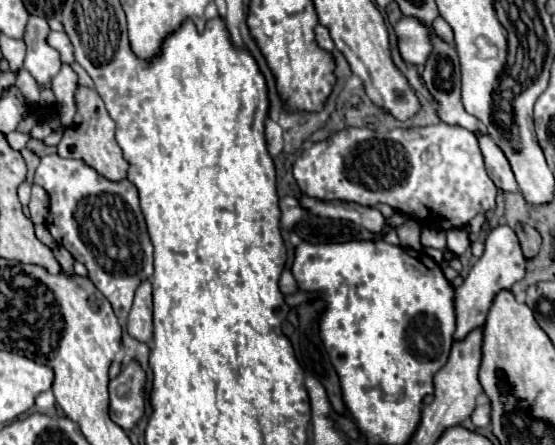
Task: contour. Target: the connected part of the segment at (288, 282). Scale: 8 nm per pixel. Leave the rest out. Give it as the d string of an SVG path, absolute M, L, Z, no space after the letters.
M284 269L279 279L279 288L284 295L298 291L297 283L290 270Z

